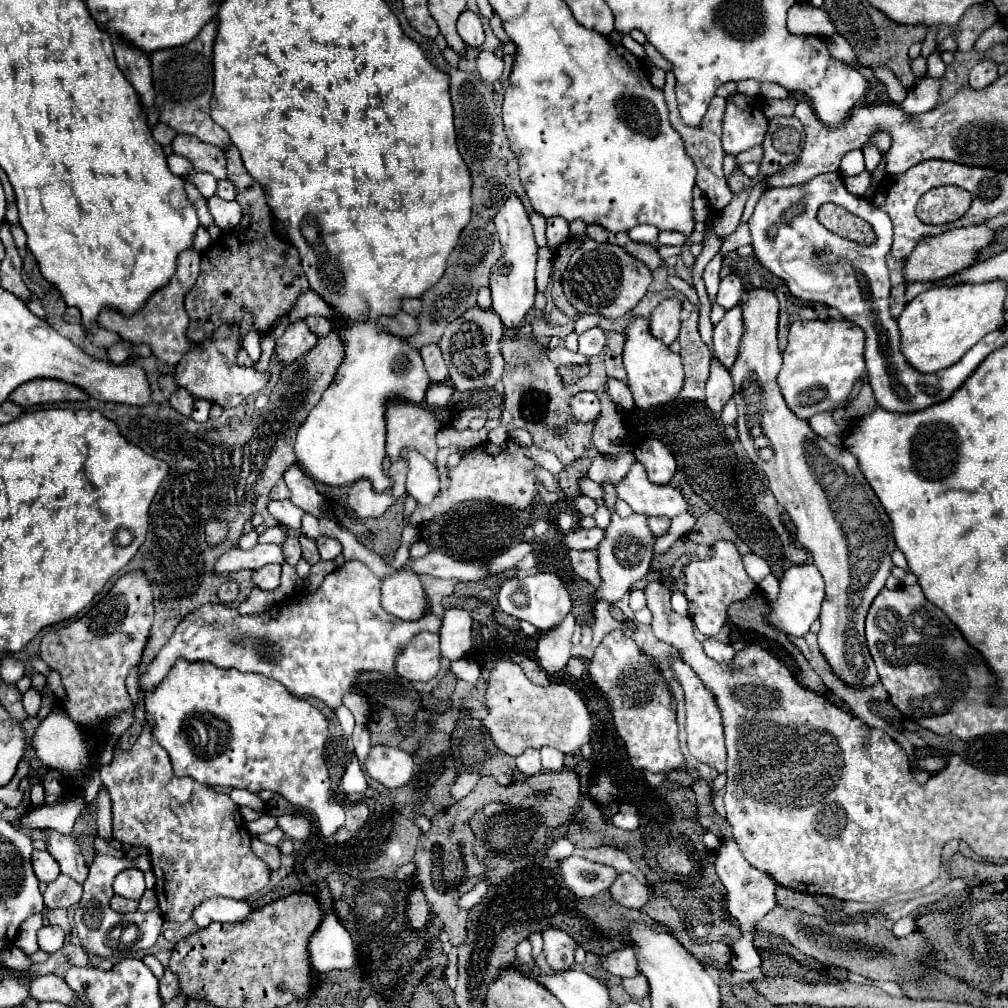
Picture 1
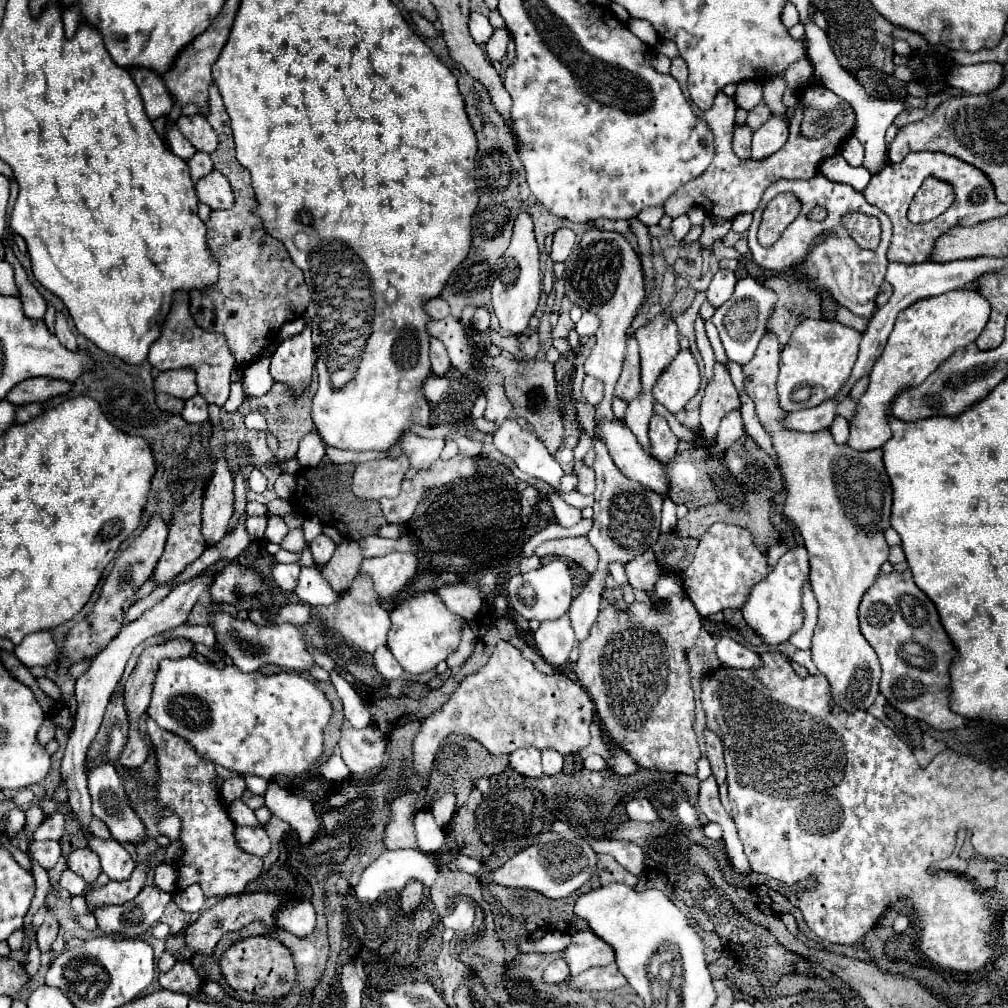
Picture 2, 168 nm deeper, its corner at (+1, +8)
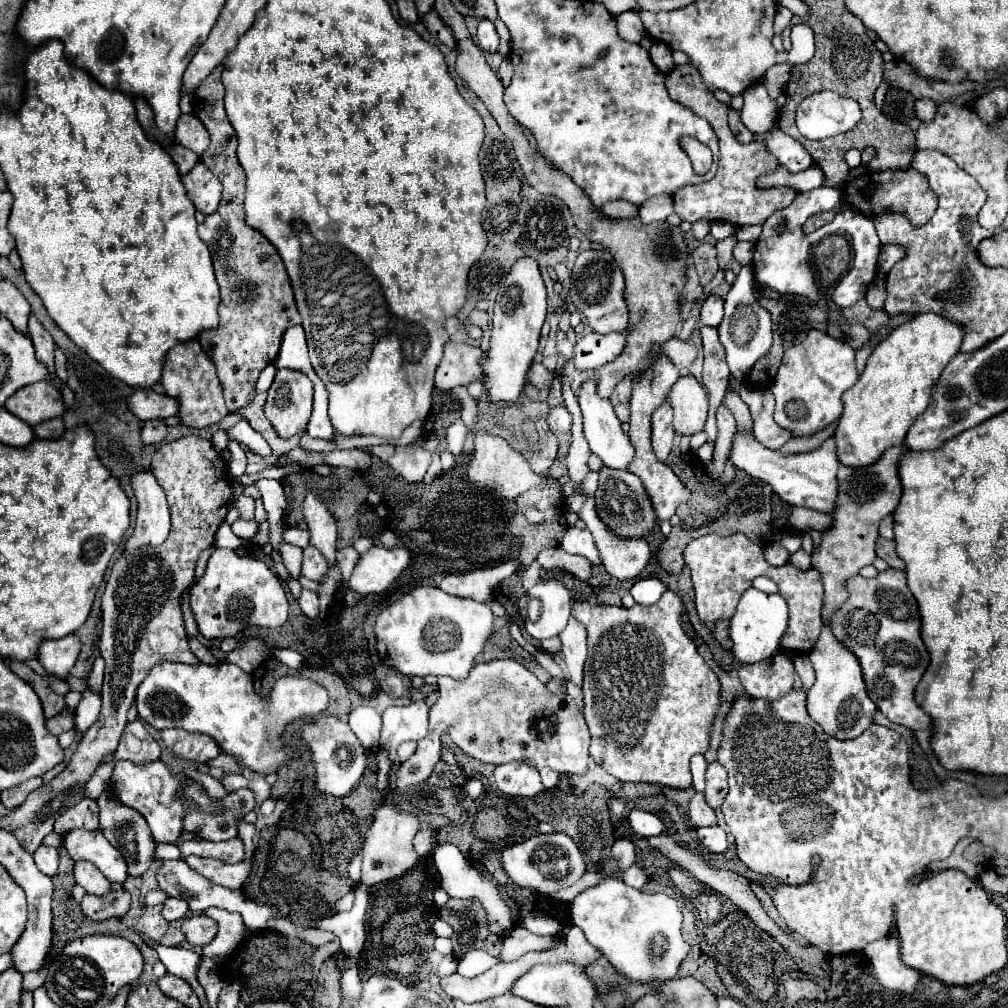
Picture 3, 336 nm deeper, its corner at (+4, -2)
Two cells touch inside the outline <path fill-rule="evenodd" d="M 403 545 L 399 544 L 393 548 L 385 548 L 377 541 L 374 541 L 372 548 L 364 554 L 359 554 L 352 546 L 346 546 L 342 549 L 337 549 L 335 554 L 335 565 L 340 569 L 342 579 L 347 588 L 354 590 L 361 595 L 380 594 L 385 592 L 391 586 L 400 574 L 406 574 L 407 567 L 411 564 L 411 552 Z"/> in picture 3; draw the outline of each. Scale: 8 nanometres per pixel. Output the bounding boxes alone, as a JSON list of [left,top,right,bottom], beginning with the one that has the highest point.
[[346,541,411,595],[335,546,360,583]]

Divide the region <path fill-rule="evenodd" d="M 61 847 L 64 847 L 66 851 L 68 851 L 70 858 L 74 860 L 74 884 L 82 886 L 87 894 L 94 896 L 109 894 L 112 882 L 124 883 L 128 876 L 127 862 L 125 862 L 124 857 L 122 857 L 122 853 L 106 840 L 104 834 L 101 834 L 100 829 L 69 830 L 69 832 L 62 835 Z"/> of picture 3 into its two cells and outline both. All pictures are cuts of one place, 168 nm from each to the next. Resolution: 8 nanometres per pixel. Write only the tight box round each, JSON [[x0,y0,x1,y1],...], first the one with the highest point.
[[62,829,127,883],[73,862,111,896]]

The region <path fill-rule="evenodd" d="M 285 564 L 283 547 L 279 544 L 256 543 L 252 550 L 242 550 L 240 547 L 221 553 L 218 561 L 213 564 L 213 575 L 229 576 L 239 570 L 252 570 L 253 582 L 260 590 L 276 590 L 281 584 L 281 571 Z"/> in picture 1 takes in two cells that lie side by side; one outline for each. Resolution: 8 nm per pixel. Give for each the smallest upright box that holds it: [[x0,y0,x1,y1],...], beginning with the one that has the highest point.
[[213,543,285,576],[253,564,283,590]]

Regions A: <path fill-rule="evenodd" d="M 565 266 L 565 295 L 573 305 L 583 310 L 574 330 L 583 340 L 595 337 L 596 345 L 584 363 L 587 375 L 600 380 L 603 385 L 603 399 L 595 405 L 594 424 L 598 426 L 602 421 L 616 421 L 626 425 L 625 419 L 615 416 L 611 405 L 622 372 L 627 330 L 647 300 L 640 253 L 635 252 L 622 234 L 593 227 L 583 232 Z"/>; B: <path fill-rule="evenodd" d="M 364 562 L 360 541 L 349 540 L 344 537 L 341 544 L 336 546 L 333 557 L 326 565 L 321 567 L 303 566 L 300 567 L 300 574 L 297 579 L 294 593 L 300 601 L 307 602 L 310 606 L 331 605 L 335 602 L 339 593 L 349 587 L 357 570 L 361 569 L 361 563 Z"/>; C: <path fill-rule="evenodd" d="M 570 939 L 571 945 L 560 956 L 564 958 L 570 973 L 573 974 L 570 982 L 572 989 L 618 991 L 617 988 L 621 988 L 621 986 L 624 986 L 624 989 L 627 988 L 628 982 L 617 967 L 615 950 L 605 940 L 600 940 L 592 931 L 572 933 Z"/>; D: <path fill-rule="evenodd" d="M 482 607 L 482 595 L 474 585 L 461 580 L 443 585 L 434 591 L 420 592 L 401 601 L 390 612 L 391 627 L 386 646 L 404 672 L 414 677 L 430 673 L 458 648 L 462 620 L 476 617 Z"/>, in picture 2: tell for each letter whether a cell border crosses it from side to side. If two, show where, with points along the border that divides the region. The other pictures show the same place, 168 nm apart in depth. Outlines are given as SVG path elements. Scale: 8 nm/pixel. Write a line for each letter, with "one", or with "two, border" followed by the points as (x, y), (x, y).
A: two, border (583, 311), (588, 309), (600, 320), (600, 325), (594, 336)
B: two, border (320, 567), (320, 574), (338, 593)
C: two, border (615, 963), (591, 967), (573, 976)
D: two, border (434, 591), (439, 600), (462, 619)

